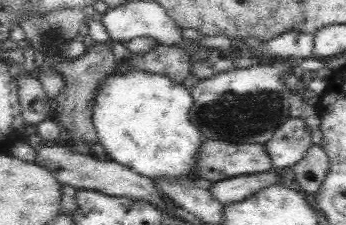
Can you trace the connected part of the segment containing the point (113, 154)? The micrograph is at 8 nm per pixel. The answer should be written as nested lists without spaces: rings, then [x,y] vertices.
[[[114,68],[106,73],[95,88],[92,121],[97,142],[106,151],[107,160],[112,160],[138,175],[148,178],[157,176],[188,177],[196,179],[196,156],[200,152],[202,136],[196,125],[189,120],[189,110],[193,104],[192,93],[182,83],[176,83],[167,76],[152,71],[130,70],[114,74]]]

